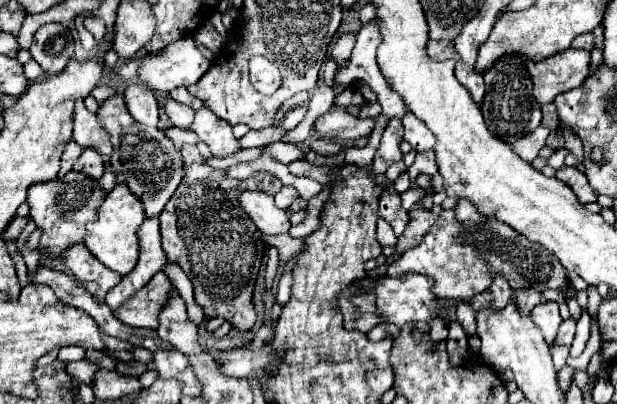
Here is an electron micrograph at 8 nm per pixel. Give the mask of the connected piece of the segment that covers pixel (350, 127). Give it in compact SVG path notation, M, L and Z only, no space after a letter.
M333 106L327 114L319 116L313 122L313 130L323 138L337 138L337 140L355 140L359 136L369 136L375 126L373 120L361 120L351 116L345 108Z

